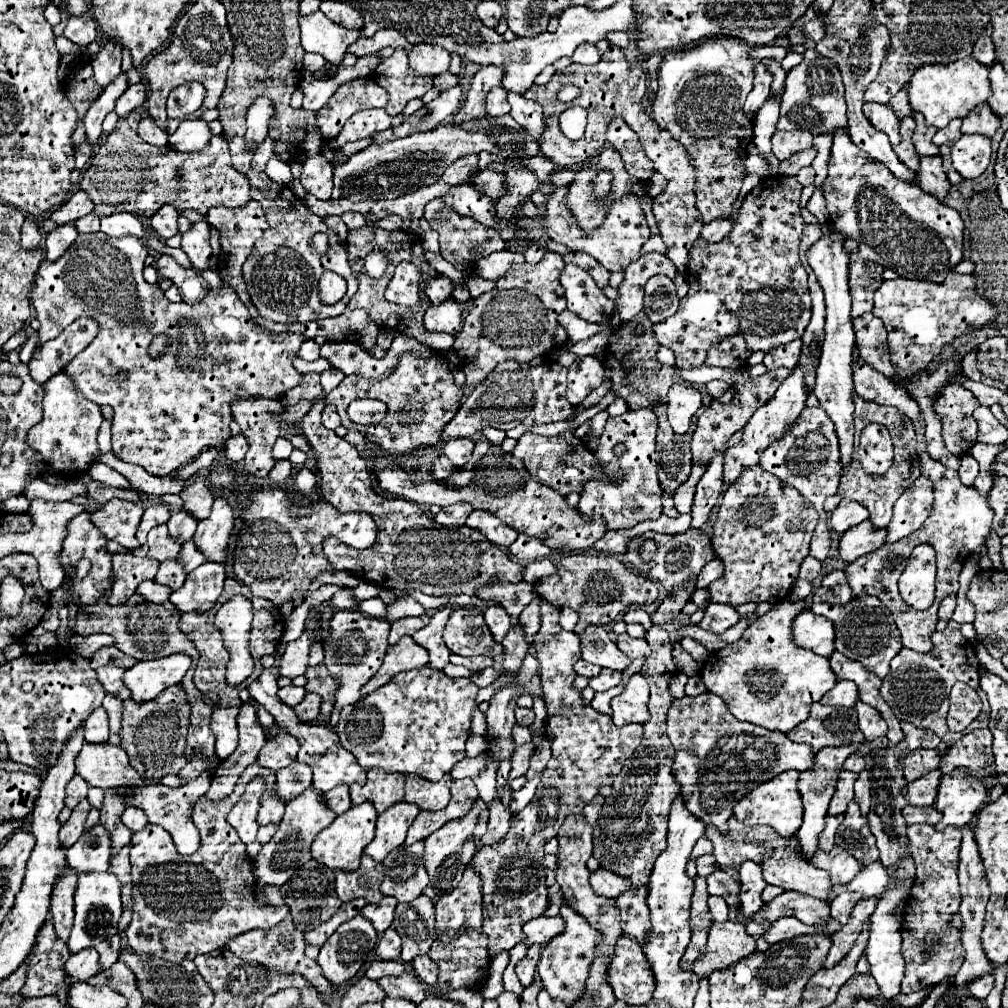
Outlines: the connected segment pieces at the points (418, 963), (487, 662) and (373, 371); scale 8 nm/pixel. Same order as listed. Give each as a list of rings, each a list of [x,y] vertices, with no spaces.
[[[418,955],[412,959],[412,969],[416,971],[416,975],[428,983],[428,985],[436,985],[436,975],[438,975],[438,965],[428,957],[428,955]]]
[[[452,655],[450,657],[450,663],[456,663],[456,665],[464,665],[466,669],[470,669],[472,673],[476,673],[476,671],[482,671],[482,669],[486,669],[486,667],[492,667],[494,665],[494,661],[492,661],[492,657],[460,657],[460,655]]]
[[[398,333],[392,341],[392,347],[386,351],[386,357],[376,359],[372,355],[368,355],[368,351],[364,351],[360,345],[354,343],[334,343],[334,341],[326,341],[322,347],[322,357],[326,357],[334,369],[340,369],[344,375],[360,375],[360,377],[368,377],[368,379],[384,379],[390,377],[392,371],[398,365],[398,359],[404,353],[418,353],[420,357],[426,357],[430,353],[430,347],[418,343],[416,339],[412,339],[410,335]]]

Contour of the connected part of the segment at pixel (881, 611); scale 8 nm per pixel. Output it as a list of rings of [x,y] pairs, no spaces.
[[[864,595],[864,597],[854,597],[848,605],[820,603],[812,605],[810,609],[816,615],[822,615],[834,623],[836,649],[842,655],[846,655],[852,661],[860,661],[868,671],[872,671],[880,679],[884,679],[890,673],[890,661],[902,649],[902,641],[900,641],[900,631],[892,621],[892,613],[878,597]]]

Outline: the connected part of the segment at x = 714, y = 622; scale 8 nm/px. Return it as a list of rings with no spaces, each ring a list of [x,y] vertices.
[[[710,603],[704,611],[704,619],[700,621],[700,627],[712,633],[724,633],[728,627],[736,625],[738,621],[740,621],[740,613],[734,607]]]

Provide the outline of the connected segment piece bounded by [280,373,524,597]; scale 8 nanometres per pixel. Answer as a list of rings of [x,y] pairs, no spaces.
[[[306,373],[302,381],[290,389],[280,403],[294,405],[298,401],[312,401],[312,409],[302,417],[302,431],[310,441],[314,457],[318,461],[318,477],[322,497],[332,503],[340,511],[368,511],[378,525],[378,541],[366,549],[358,551],[336,537],[324,539],[324,553],[328,561],[338,571],[350,571],[364,581],[376,583],[384,589],[420,589],[426,595],[434,597],[450,597],[450,595],[470,595],[484,585],[494,585],[498,581],[520,583],[524,565],[512,561],[500,547],[492,545],[484,533],[472,527],[442,527],[436,525],[424,513],[424,509],[412,501],[400,497],[384,497],[378,495],[372,487],[372,477],[366,465],[366,459],[352,449],[344,439],[336,441],[334,431],[326,429],[320,421],[322,409],[326,405],[326,393],[320,385],[320,373]]]

